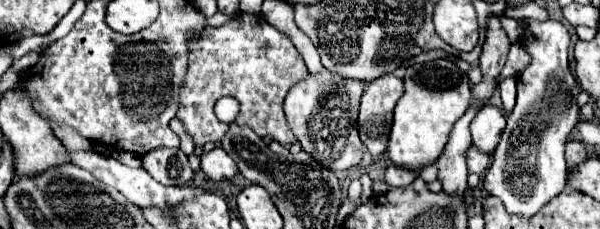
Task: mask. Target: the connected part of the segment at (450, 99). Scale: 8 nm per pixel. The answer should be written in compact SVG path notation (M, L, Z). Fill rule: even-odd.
M437 59L405 69L405 93L395 107L395 119L389 135L387 153L397 167L421 169L431 165L443 151L453 123L467 111L471 87L467 73L453 61Z

